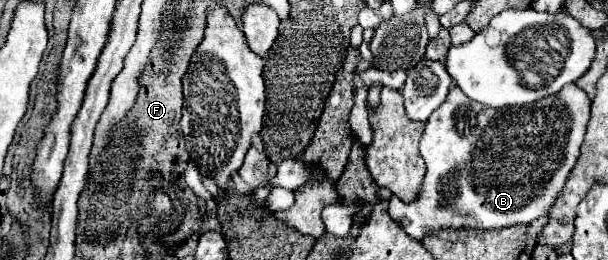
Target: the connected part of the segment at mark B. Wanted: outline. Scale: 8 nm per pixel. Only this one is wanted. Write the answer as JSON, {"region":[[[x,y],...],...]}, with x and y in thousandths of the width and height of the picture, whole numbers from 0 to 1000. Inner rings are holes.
{"region":[[[946,319],[926,335],[919,365],[857,404],[857,412],[827,412],[811,419],[791,396],[781,396],[742,335],[732,396],[709,442],[699,473],[699,512],[692,535],[692,604],[702,635],[702,673],[696,727],[683,781],[666,788],[656,758],[643,750],[640,765],[640,835],[660,865],[660,881],[679,912],[696,919],[709,881],[722,873],[788,873],[814,881],[837,865],[860,865],[883,842],[890,819],[906,804],[906,781],[916,765],[939,635],[952,604],[952,565],[959,550],[962,488],[969,465],[972,388],[959,342],[949,342]]]}

